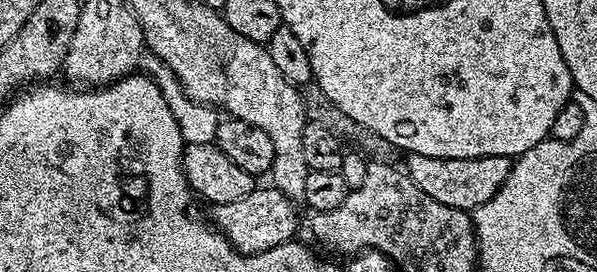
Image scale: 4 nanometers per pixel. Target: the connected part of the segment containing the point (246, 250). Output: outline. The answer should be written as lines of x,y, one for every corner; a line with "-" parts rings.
257,186
238,202
214,205
210,209
209,220
242,256
252,256
273,250
273,246
290,244
296,239
299,212
295,208
298,208
296,201
290,200
280,188

